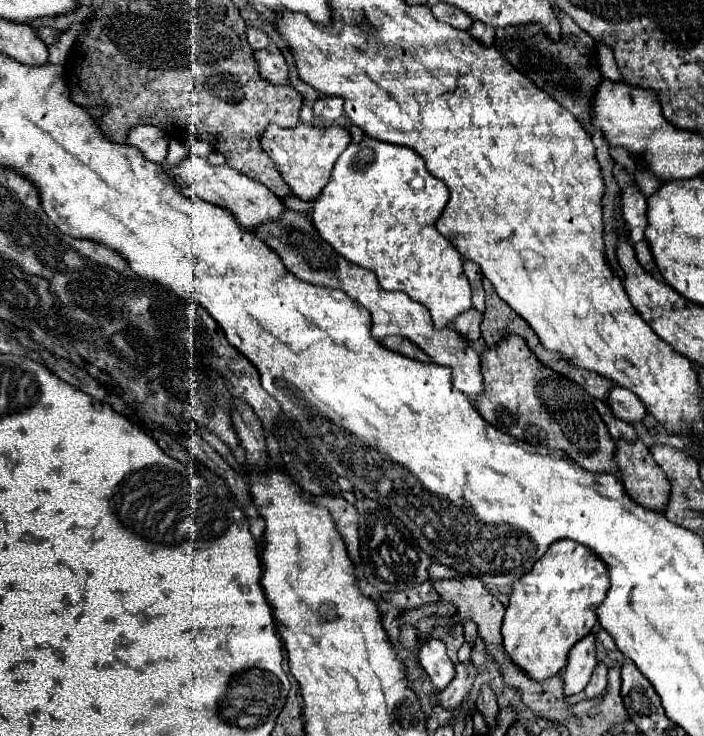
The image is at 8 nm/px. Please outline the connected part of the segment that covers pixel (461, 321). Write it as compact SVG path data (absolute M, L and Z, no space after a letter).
M470 308L470 310L466 310L464 314L460 314L452 324L454 324L454 328L456 328L464 338L468 338L470 342L474 342L474 340L480 338L482 312L478 312L476 308Z

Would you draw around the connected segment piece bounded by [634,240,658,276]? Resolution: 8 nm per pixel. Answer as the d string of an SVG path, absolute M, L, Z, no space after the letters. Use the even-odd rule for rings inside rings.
M640 240L634 244L634 250L636 250L636 258L638 262L642 264L642 268L646 272L650 272L652 276L658 276L656 274L656 264L654 264L654 258L652 258L652 252L650 252L650 246L646 244L646 240Z

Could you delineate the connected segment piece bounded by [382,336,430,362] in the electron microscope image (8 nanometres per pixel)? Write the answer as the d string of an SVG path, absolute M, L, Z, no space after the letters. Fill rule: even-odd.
M388 336L382 340L382 344L398 354L404 354L408 358L414 358L414 360L420 360L420 362L430 362L430 356L424 354L416 344L412 344L410 340L406 340L404 336Z

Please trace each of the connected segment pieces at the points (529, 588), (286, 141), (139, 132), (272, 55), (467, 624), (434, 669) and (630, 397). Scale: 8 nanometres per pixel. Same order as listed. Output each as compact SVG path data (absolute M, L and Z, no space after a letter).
M556 540L550 544L548 552L538 560L538 564L534 564L534 568L512 586L512 596L508 600L502 624L506 652L522 670L530 674L530 678L538 682L548 680L566 666L564 694L572 696L582 692L598 664L596 636L590 632L598 622L596 610L606 598L608 590L608 566L602 564L602 560L590 552L590 548L574 540Z
M270 124L262 134L262 148L276 164L278 172L282 172L284 180L290 184L296 198L314 202L316 196L330 180L330 172L338 156L352 144L352 136L342 126L308 126L298 124L296 128L280 128Z
M138 126L130 132L126 144L136 146L140 152L144 152L144 156L150 162L162 164L168 152L168 140L167 142L166 140L166 134L162 130L154 126Z
M276 46L262 48L256 52L256 60L260 66L260 74L268 82L272 82L272 84L288 84L290 82L288 64L286 64L286 58L280 48L276 48Z
M466 620L463 623L464 637L468 641L468 644L472 646L472 650L476 650L476 644L478 644L477 626L471 620Z
M436 638L426 640L426 642L420 646L418 660L420 660L422 668L428 672L432 684L434 684L438 690L444 690L444 688L454 680L454 676L456 676L454 664L452 664L452 660L448 658L446 646L444 646L442 640L436 640Z
M612 386L608 390L606 404L610 406L610 410L616 418L630 422L630 424L638 424L642 420L642 416L646 414L646 408L644 408L644 404L640 404L638 396L634 396L634 392L630 392L622 386Z

